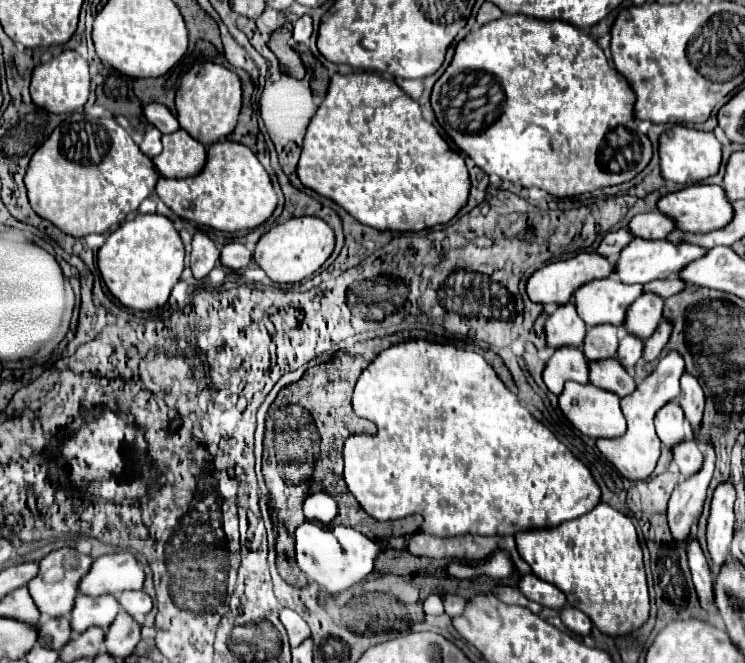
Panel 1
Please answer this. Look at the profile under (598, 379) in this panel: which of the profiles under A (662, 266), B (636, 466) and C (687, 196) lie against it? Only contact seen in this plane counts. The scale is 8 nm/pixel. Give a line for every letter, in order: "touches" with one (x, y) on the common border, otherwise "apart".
A: apart
B: touches (632, 392)
C: apart

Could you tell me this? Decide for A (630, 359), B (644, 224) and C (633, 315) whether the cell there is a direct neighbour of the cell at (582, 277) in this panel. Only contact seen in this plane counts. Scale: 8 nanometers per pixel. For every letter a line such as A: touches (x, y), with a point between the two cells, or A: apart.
A: apart
B: apart
C: apart

